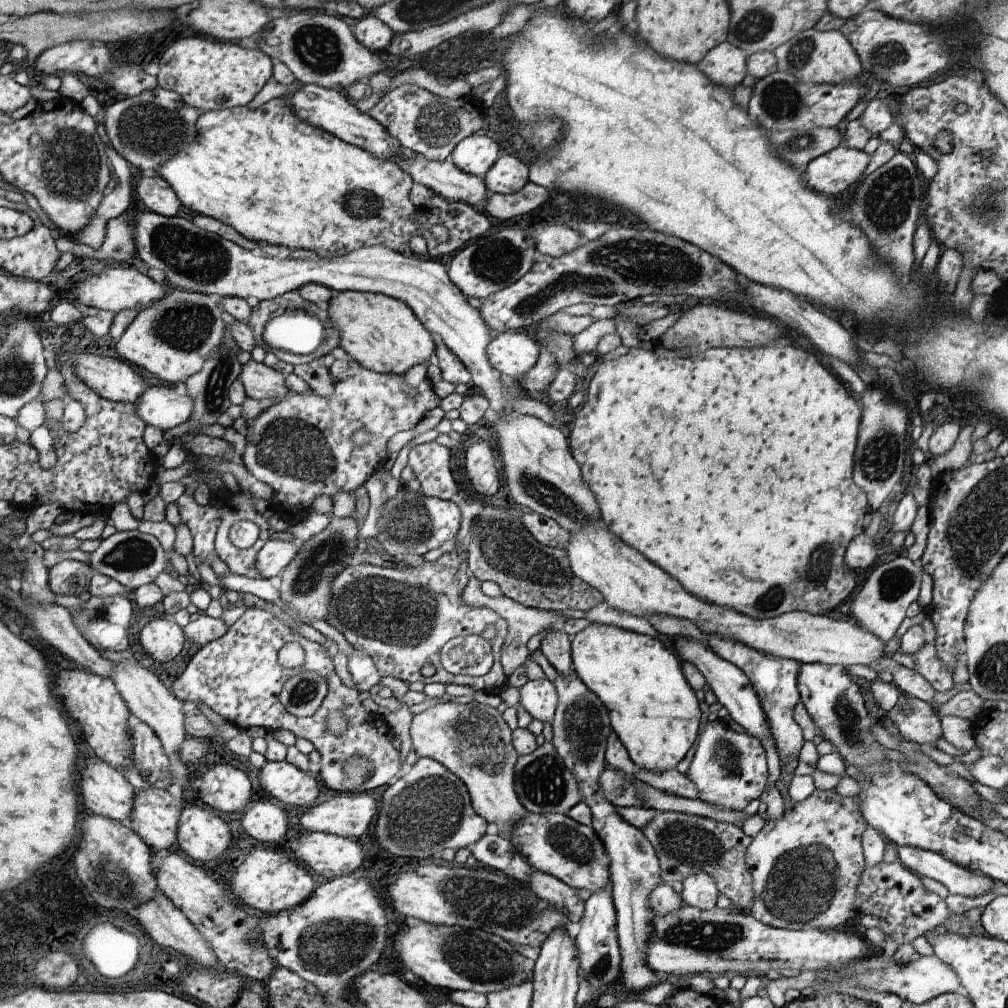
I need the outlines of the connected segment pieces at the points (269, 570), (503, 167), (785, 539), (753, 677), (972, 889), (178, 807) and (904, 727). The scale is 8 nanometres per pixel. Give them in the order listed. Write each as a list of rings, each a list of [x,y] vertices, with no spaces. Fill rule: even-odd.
[[[277,536],[270,538],[261,548],[257,558],[257,569],[262,578],[276,581],[283,570],[298,552],[299,541],[280,539]]]
[[[503,155],[484,175],[484,180],[490,193],[503,195],[517,193],[527,185],[528,166],[522,164],[514,155]]]
[[[640,340],[638,346],[626,349],[619,356],[614,359],[602,361],[597,366],[596,373],[592,376],[590,384],[586,391],[586,403],[578,413],[571,418],[574,428],[570,432],[568,438],[569,446],[572,448],[573,457],[577,459],[577,463],[581,466],[581,475],[585,483],[593,491],[597,498],[597,505],[601,507],[602,522],[620,538],[626,538],[626,542],[630,542],[630,546],[638,546],[638,550],[642,550],[642,554],[646,554],[646,558],[650,558],[650,562],[658,562],[658,566],[666,566],[666,570],[670,570],[670,574],[674,574],[674,578],[678,578],[678,582],[685,588],[686,592],[693,594],[696,598],[704,602],[716,605],[717,607],[733,610],[738,614],[743,614],[753,619],[769,619],[780,616],[781,614],[790,611],[806,611],[813,615],[828,612],[832,608],[836,608],[838,604],[844,602],[854,587],[860,581],[845,567],[844,557],[847,546],[850,541],[858,534],[864,533],[870,524],[871,513],[874,511],[867,499],[867,494],[863,492],[859,486],[852,482],[852,468],[854,468],[854,452],[857,447],[857,436],[859,431],[859,422],[861,417],[861,408],[856,406],[854,398],[850,396],[850,392],[844,388],[844,384],[830,372],[824,368],[818,358],[802,350],[802,348],[795,348],[794,346],[765,346],[751,349],[729,349],[729,348],[708,348],[704,354],[696,354],[696,356],[688,356],[682,358],[674,351],[670,352],[669,348],[662,345],[657,340],[642,341]],[[776,588],[776,600],[760,600],[762,596],[768,596],[770,590]]]
[[[701,632],[703,640],[724,660],[734,663],[748,677],[752,688],[759,696],[762,710],[766,715],[771,734],[775,739],[779,759],[798,758],[802,746],[804,746],[803,732],[793,719],[793,708],[801,701],[798,690],[797,678],[800,670],[800,663],[789,658],[766,655],[741,643],[734,637],[728,638],[720,633]]]
[[[897,845],[899,861],[920,877],[934,878],[948,888],[950,893],[962,896],[982,896],[994,890],[996,879],[984,873],[973,873],[932,851],[908,845]]]
[[[148,785],[144,790],[135,790],[135,797],[128,826],[138,833],[138,836],[151,847],[152,852],[167,850],[177,842],[178,819],[186,804],[173,798],[168,791]]]
[[[902,692],[892,712],[889,717],[905,739],[936,747],[938,740],[943,738],[941,718],[926,701]],[[905,706],[908,706],[908,710],[904,710]]]

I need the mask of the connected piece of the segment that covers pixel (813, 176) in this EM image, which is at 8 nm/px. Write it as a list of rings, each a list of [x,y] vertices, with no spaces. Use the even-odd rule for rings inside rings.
[[[844,144],[811,160],[803,172],[802,182],[808,190],[822,194],[840,194],[860,180],[870,155]]]

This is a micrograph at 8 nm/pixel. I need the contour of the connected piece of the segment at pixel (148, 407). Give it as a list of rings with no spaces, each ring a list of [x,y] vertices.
[[[147,386],[132,404],[146,426],[156,426],[165,433],[189,420],[193,409],[193,399],[187,394],[176,394],[173,386]]]

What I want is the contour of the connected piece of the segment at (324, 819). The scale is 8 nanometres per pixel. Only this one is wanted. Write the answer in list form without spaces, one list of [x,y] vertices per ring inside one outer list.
[[[369,793],[338,794],[338,796],[331,796],[329,800],[320,802],[320,804],[308,807],[298,818],[298,824],[300,824],[300,828],[312,833],[328,833],[357,840],[364,835],[364,832],[368,831],[368,826],[376,818],[376,810],[378,810],[376,800]]]

